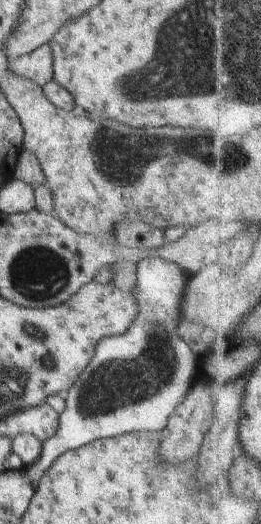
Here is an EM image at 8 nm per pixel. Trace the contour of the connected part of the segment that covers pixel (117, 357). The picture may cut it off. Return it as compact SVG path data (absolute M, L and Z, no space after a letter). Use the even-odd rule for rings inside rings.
M152 256L140 259L137 262L137 286L131 294L137 300L137 320L129 326L127 332L117 336L103 336L95 344L95 352L87 368L83 370L78 380L68 390L65 410L60 413L60 424L57 432L42 443L42 453L37 462L29 466L25 475L33 482L33 488L38 491L38 483L43 472L55 462L64 452L75 450L87 443L105 437L113 437L130 432L157 432L162 431L168 423L169 417L185 396L198 376L198 362L200 354L192 351L191 347L181 340L178 332L181 319L181 300L184 289L191 280L185 270L181 270L175 262L160 257Z

